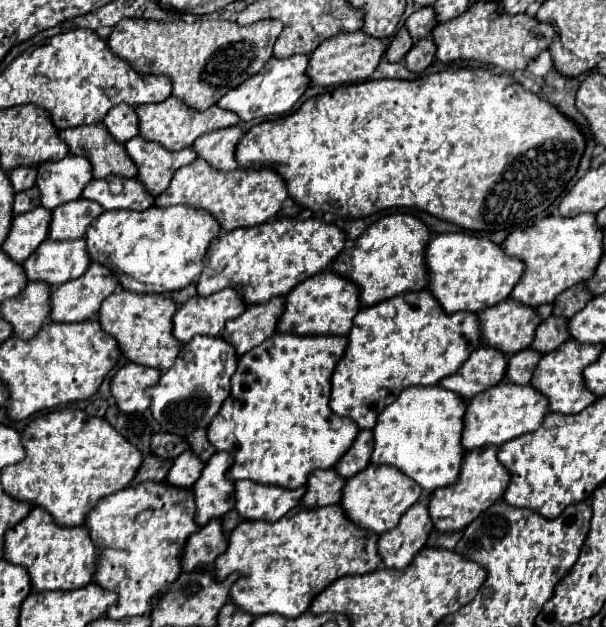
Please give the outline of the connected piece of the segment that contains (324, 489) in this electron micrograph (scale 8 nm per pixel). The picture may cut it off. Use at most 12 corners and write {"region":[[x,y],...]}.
{"region":[[315,470],[301,502],[307,508],[339,504],[345,480]]}

